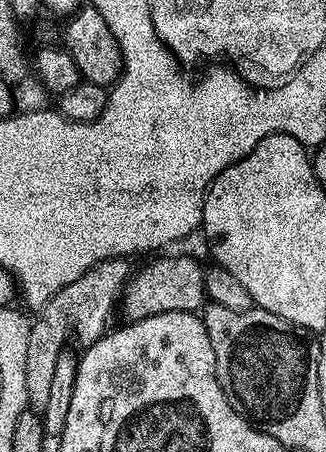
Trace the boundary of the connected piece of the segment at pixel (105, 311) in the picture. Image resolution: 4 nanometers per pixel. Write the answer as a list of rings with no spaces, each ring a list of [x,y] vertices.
[[[108,258],[95,264],[87,272],[83,272],[79,280],[71,280],[67,288],[59,288],[59,292],[55,292],[55,296],[51,296],[47,304],[36,311],[37,319],[34,317],[30,321],[27,336],[25,381],[28,409],[40,412],[47,408],[52,378],[55,377],[55,360],[59,360],[59,356],[66,353],[68,346],[65,345],[68,344],[73,330],[94,330],[94,335],[97,336],[106,333],[110,325],[109,317],[112,316],[113,310],[115,314],[118,309],[125,284],[131,277],[129,264],[129,258]]]

